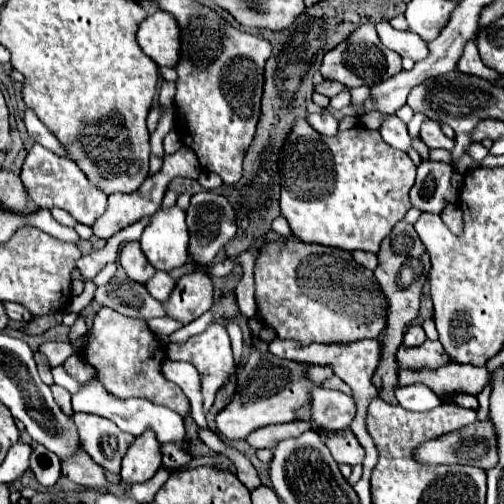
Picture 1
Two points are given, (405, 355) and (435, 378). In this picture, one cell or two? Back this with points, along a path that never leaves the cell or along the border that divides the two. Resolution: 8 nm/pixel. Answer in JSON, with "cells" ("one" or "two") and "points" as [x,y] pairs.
{"cells":"two","points":[[400,368],[416,370],[425,370],[426,368],[434,369],[442,367],[443,365],[447,365],[447,363],[452,362]]}

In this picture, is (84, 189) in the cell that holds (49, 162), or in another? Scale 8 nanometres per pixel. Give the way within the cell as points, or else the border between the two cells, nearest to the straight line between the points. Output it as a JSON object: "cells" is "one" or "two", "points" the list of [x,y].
{"cells":"one","points":[[66,175]]}

